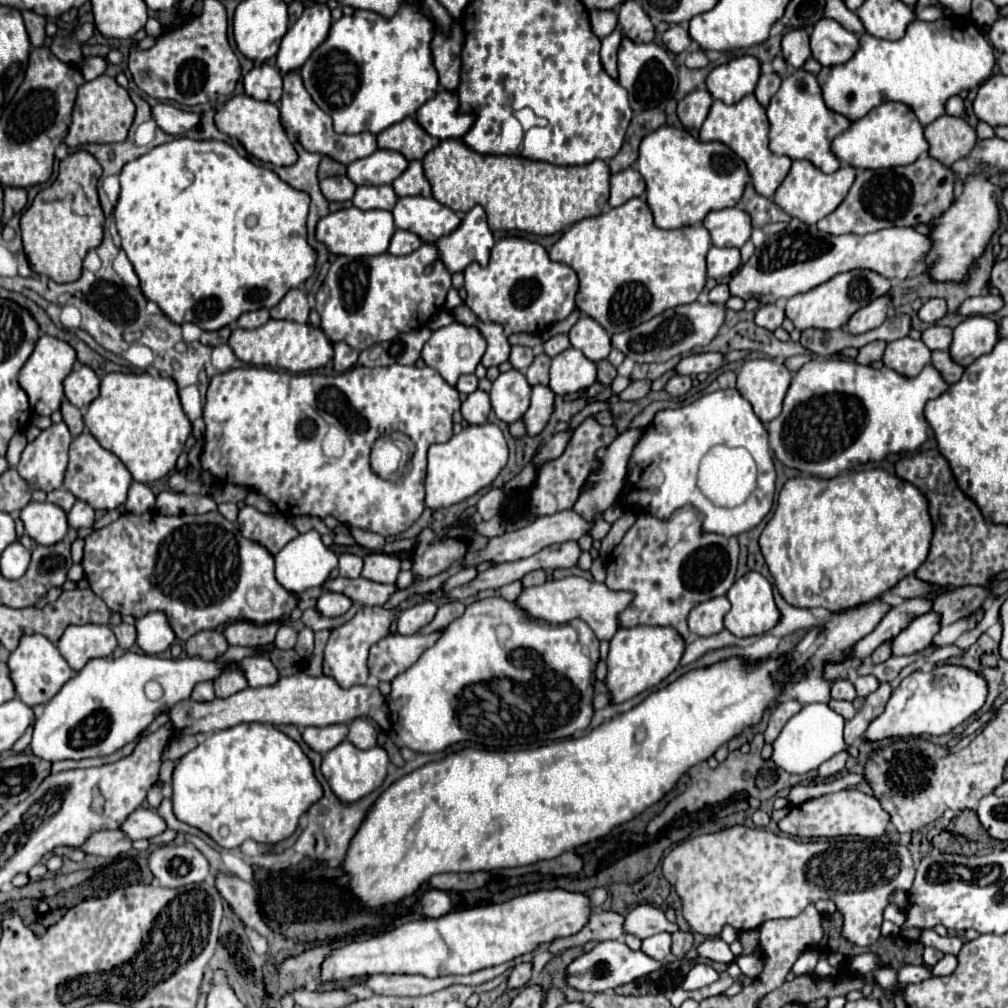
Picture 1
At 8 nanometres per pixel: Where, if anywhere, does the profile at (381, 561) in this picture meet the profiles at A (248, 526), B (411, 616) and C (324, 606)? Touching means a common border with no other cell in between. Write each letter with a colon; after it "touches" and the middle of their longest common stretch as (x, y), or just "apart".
A: apart
B: apart
C: apart

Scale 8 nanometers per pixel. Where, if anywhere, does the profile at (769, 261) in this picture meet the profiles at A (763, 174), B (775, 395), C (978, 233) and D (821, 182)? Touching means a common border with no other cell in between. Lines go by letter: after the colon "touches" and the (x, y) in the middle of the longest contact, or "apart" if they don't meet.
A: apart
B: apart
C: touches (932, 245)
D: touches (808, 225)

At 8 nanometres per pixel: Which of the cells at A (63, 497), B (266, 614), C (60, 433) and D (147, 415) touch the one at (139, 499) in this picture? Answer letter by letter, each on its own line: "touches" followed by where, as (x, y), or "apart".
A: apart
B: touches (140, 514)
C: apart
D: touches (142, 482)

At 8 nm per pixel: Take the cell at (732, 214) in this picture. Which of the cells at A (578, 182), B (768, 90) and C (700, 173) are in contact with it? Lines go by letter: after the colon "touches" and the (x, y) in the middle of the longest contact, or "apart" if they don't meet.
A: apart
B: apart
C: touches (719, 209)

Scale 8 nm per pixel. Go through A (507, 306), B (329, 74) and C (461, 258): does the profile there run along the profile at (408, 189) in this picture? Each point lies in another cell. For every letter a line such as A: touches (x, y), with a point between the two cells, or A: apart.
A: apart
B: apart
C: apart

